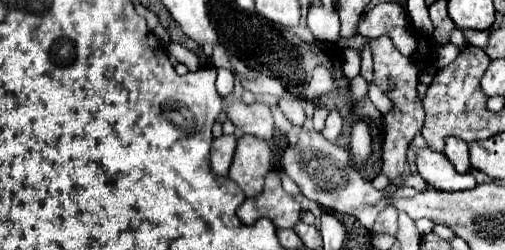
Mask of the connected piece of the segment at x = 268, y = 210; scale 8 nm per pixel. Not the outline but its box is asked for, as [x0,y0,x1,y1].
[237,170,299,228]

